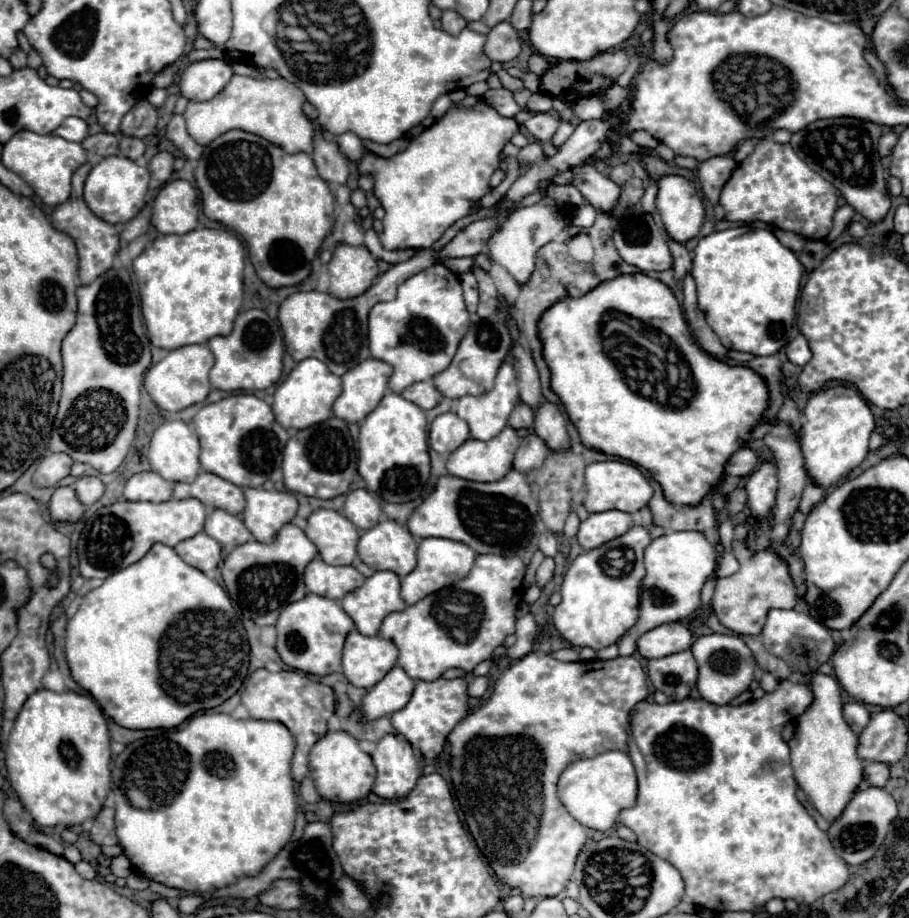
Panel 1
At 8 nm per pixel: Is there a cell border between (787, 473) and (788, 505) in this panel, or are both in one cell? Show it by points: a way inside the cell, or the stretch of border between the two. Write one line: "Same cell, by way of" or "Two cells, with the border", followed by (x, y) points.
Same cell, by way of (787, 505)

